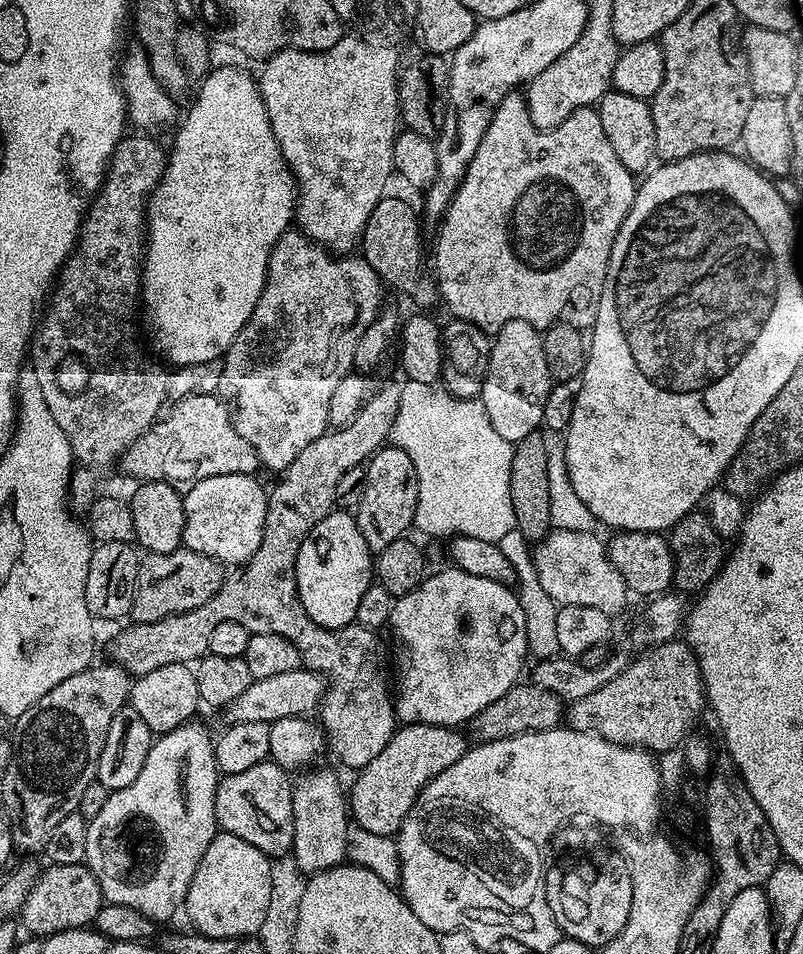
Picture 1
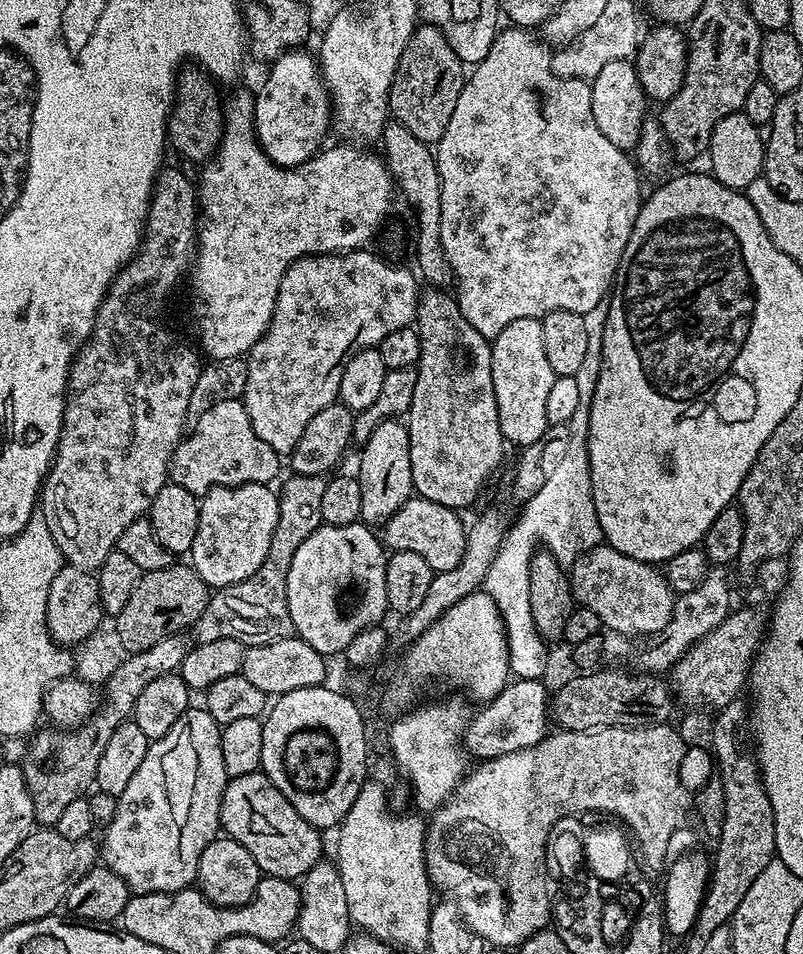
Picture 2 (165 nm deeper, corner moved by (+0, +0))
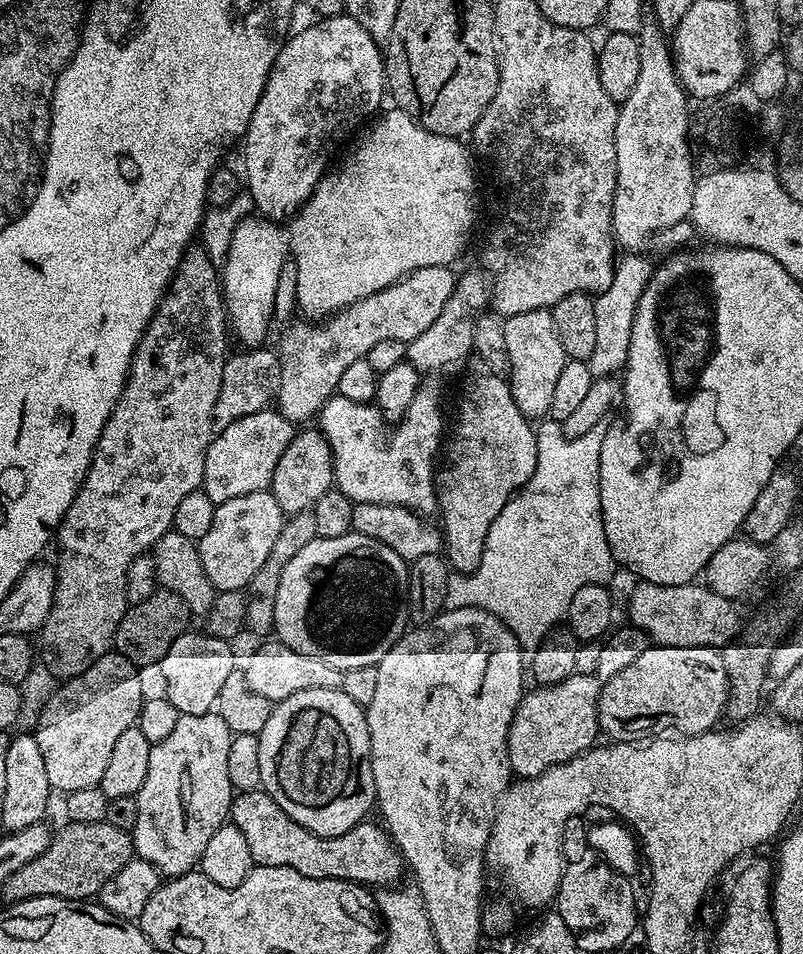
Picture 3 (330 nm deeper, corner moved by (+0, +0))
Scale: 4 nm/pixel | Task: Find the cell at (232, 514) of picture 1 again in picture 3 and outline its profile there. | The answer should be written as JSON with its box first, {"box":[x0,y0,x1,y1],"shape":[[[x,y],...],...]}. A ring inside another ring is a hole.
{"box":[198,491,286,592],"shape":[[[271,491],[242,494],[242,498],[230,498],[230,502],[217,504],[214,523],[198,541],[202,570],[217,592],[238,592],[247,589],[248,583],[262,570],[262,562],[270,558],[274,541],[282,530],[286,514],[278,506]]]}

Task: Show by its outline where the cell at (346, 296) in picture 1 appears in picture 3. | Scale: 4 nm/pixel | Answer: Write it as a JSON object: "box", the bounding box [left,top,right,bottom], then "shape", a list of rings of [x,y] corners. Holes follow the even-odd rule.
{"box":[274,266,458,422],"shape":[[[426,266],[419,268],[410,273],[409,276],[403,276],[398,282],[394,282],[390,286],[386,286],[382,290],[378,290],[378,294],[370,294],[366,298],[362,298],[358,302],[354,302],[350,306],[340,309],[338,312],[333,312],[331,316],[319,322],[306,322],[308,324],[292,324],[289,323],[288,329],[284,332],[284,337],[280,340],[280,348],[278,347],[278,355],[280,357],[280,385],[276,391],[276,399],[274,401],[275,407],[282,413],[282,415],[293,422],[299,420],[308,420],[315,417],[322,410],[322,406],[329,400],[330,397],[337,395],[336,387],[338,382],[342,379],[342,373],[349,368],[350,365],[359,360],[367,358],[370,354],[370,349],[378,342],[386,342],[389,338],[395,340],[403,340],[405,342],[418,338],[418,334],[422,334],[422,330],[427,330],[434,323],[434,318],[438,318],[438,314],[442,314],[442,306],[446,306],[446,302],[451,298],[452,292],[456,288],[458,279],[457,273],[452,273],[453,269],[448,266]]]}

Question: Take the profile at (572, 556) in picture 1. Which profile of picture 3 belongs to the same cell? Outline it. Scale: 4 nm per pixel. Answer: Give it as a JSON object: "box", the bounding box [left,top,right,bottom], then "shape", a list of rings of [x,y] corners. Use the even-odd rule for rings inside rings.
{"box":[628,582,742,648],"shape":[[[693,582],[678,586],[661,584],[635,585],[628,600],[628,616],[631,627],[640,628],[649,641],[659,647],[689,648],[690,646],[722,648],[739,635],[742,619],[735,609],[735,603],[721,595],[714,594],[707,585]]]}

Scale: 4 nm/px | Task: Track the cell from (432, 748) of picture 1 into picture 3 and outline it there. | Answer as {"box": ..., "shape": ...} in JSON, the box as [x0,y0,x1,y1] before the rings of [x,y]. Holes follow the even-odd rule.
{"box":[508,628,650,777],"shape":[[[618,628],[603,641],[599,674],[576,674],[558,684],[536,686],[533,692],[532,689],[525,691],[508,731],[510,766],[517,777],[541,776],[546,770],[573,760],[597,743],[596,736],[601,735],[598,698],[605,678],[618,674],[618,670],[626,670],[638,654],[650,647],[648,635],[642,629]]]}

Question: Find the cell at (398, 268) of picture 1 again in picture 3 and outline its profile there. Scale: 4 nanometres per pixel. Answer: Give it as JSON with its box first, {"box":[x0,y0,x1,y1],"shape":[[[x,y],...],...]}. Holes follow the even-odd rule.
{"box":[436,371,538,574],"shape":[[[485,371],[484,376],[476,376],[472,380],[472,385],[464,392],[464,397],[460,400],[460,409],[456,412],[456,421],[451,421],[450,435],[446,440],[446,456],[448,452],[448,464],[441,463],[438,468],[438,487],[436,490],[436,499],[438,501],[438,516],[444,519],[442,523],[442,552],[448,561],[449,569],[456,574],[471,574],[476,571],[478,562],[482,558],[482,550],[486,546],[486,534],[490,530],[490,526],[494,526],[494,518],[498,518],[498,514],[502,514],[502,506],[506,506],[506,502],[510,502],[513,496],[526,486],[526,482],[530,482],[530,478],[534,474],[534,466],[538,466],[538,442],[536,441],[536,429],[533,421],[522,414],[522,410],[518,410],[518,402],[514,402],[514,394],[512,393],[511,383],[505,378],[498,377],[494,373]]]}

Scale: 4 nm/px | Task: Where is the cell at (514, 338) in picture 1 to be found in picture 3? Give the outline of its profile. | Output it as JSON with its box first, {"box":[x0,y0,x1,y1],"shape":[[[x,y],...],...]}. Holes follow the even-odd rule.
{"box":[503,308,564,418],"shape":[[[546,308],[526,310],[526,314],[514,314],[503,321],[506,342],[506,354],[509,355],[509,377],[518,402],[518,410],[529,418],[544,418],[549,415],[550,397],[564,361],[562,342],[558,342],[558,330],[554,326],[551,311]]]}

